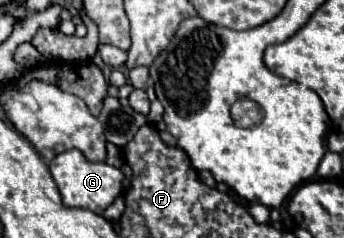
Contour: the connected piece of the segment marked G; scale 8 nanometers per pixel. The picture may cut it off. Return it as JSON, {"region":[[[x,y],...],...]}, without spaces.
{"region":[[[67,150],[59,156],[55,156],[49,170],[61,192],[65,206],[89,208],[95,214],[103,214],[103,210],[121,194],[123,172],[105,162],[89,162],[79,150]]]}

